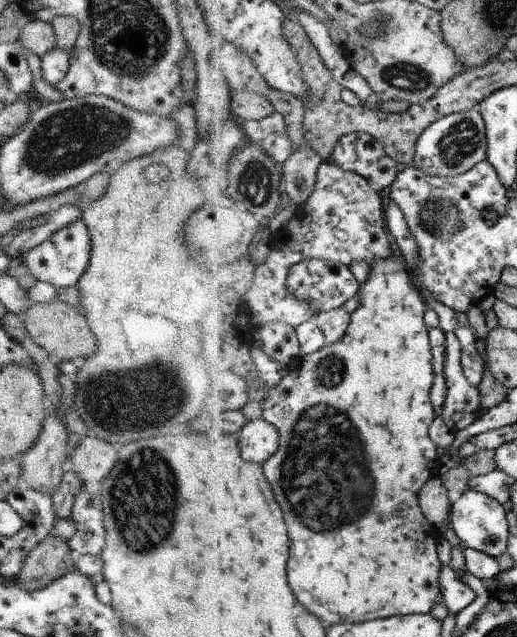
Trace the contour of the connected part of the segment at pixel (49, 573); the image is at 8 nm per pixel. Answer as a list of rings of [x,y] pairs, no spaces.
[[[48,535],[27,556],[17,579],[23,589],[39,590],[74,569],[75,556],[67,541]]]

